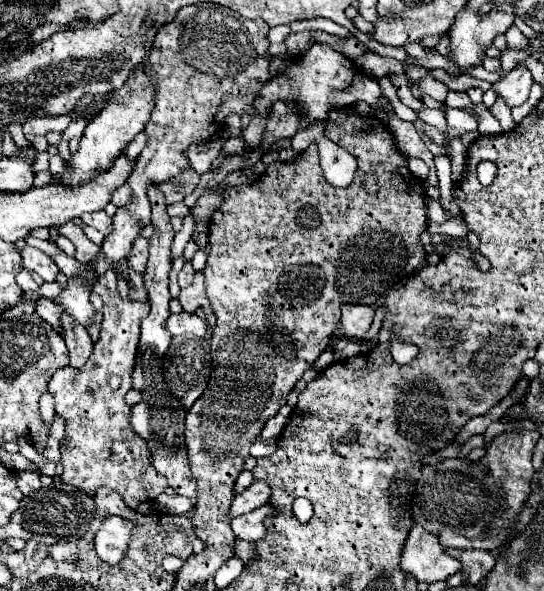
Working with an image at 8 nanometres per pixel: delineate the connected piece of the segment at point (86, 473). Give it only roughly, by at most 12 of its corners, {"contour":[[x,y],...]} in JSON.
{"contour":[[94,284],[100,338],[48,390],[66,418],[62,482],[128,508],[168,486],[130,428],[132,368],[150,300]]}

